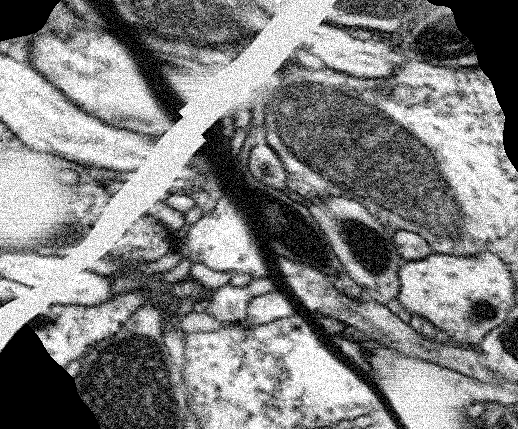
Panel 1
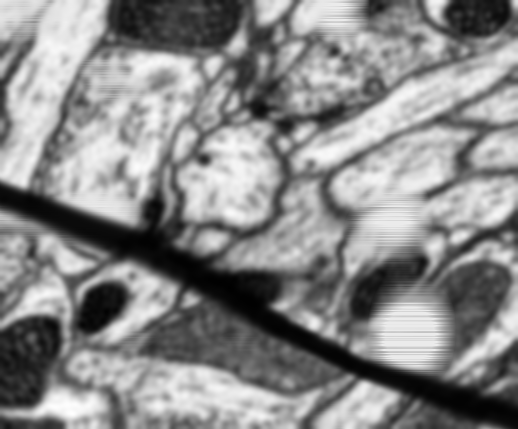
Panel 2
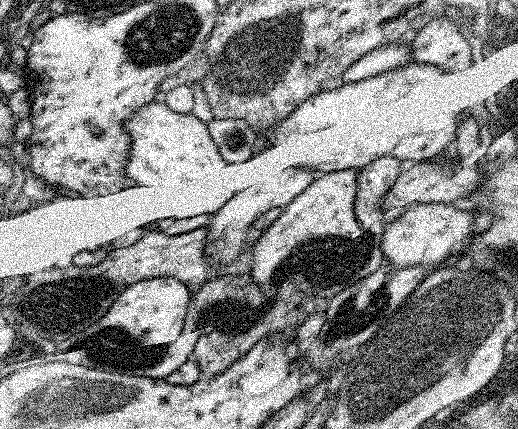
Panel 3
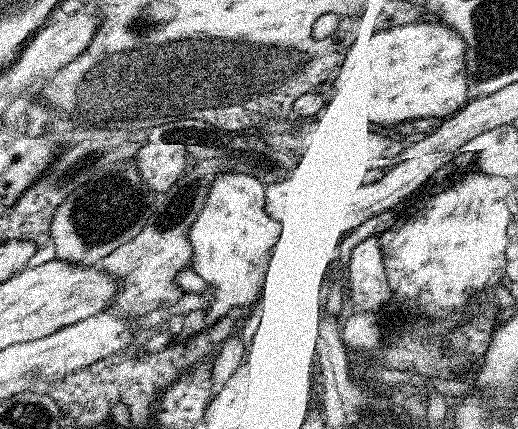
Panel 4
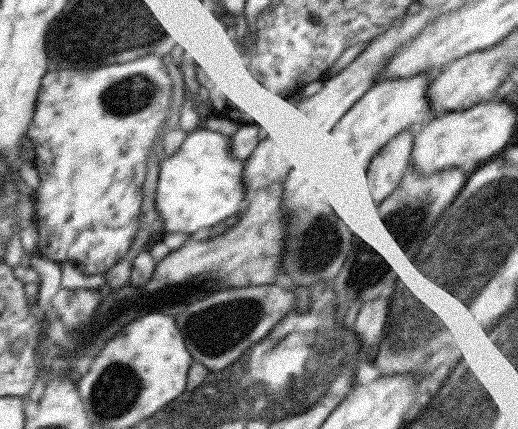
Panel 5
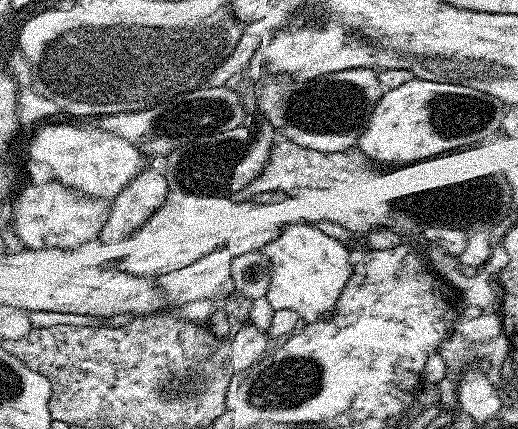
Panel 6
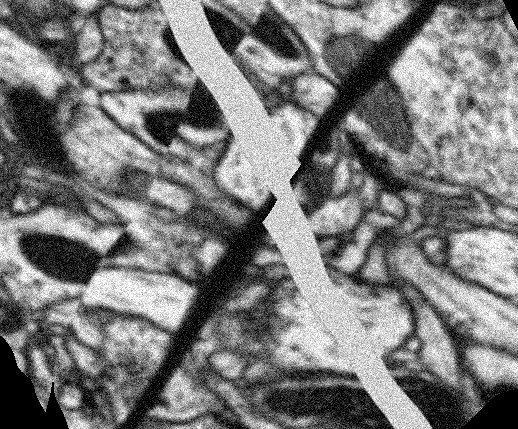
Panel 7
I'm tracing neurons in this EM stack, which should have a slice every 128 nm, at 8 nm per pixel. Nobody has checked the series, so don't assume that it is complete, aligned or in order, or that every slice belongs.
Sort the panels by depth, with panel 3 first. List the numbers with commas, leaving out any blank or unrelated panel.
3, 6, 5, 2, 1, 4, 7

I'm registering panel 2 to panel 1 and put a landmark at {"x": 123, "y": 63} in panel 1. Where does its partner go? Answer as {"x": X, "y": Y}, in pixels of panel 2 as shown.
{"x": 442, "y": 168}

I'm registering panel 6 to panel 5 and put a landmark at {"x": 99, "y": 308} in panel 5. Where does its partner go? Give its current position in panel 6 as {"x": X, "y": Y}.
{"x": 437, "y": 213}

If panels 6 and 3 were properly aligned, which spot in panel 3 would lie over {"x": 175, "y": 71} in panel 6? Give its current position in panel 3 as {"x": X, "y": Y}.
{"x": 403, "y": 343}

